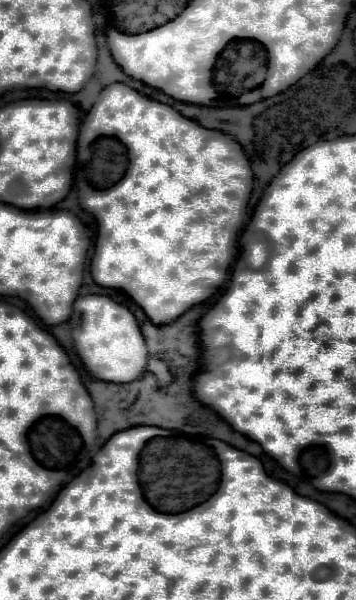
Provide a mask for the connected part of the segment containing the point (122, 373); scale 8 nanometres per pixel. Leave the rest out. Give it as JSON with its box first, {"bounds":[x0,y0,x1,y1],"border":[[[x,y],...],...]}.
{"bounds":[69,294,149,384],"border":[[[105,294],[81,296],[73,304],[73,316],[69,322],[73,324],[71,338],[75,350],[83,360],[85,368],[95,378],[123,384],[123,382],[133,382],[145,370],[149,358],[147,344],[141,334],[137,318],[127,306],[115,302],[111,296]]]}

